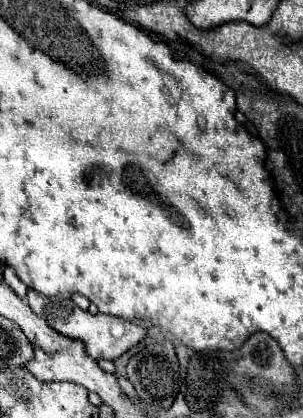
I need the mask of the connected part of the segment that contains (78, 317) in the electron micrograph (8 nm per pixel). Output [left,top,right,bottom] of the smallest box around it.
[28,290,146,360]

